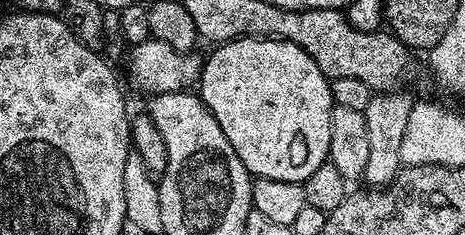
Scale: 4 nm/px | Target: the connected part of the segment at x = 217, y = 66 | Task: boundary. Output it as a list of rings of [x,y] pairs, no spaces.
[[[235,38],[233,42],[221,42],[215,47],[216,50],[209,58],[203,59],[200,67],[200,81],[198,83],[198,96],[206,104],[206,108],[218,120],[218,128],[226,132],[226,140],[230,140],[230,148],[238,152],[238,160],[248,170],[249,174],[257,178],[269,178],[270,180],[290,180],[301,184],[318,168],[322,163],[328,161],[328,149],[330,148],[330,116],[332,115],[332,84],[327,76],[298,48],[298,44],[290,44],[286,40],[277,38]]]

